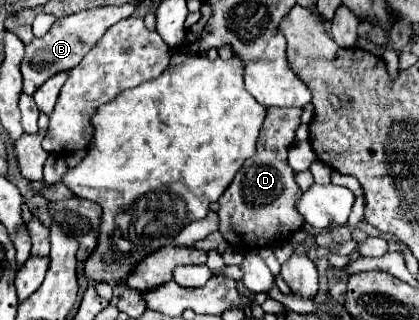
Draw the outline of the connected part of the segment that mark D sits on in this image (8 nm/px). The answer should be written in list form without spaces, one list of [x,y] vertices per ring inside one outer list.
[[[267,108],[265,114],[265,122],[261,126],[259,138],[257,138],[257,154],[249,160],[243,162],[241,170],[235,174],[233,182],[229,184],[229,190],[225,190],[219,198],[219,232],[229,240],[229,244],[233,244],[233,234],[237,234],[239,246],[241,250],[247,250],[249,246],[273,246],[281,240],[287,240],[295,230],[299,230],[303,226],[303,218],[301,214],[295,210],[295,200],[301,196],[301,188],[295,182],[295,172],[287,162],[287,150],[293,144],[295,138],[295,130],[299,128],[299,108]]]

